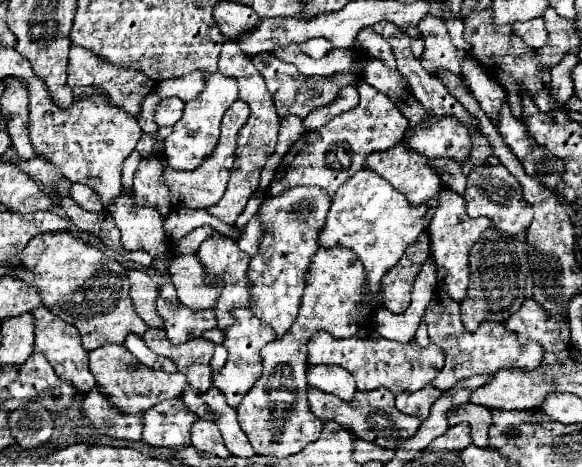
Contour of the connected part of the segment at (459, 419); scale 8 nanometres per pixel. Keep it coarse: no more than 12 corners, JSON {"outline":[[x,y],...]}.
{"outline":[[459,405],[447,413],[449,427],[467,423],[473,445],[487,447],[487,407]]}

